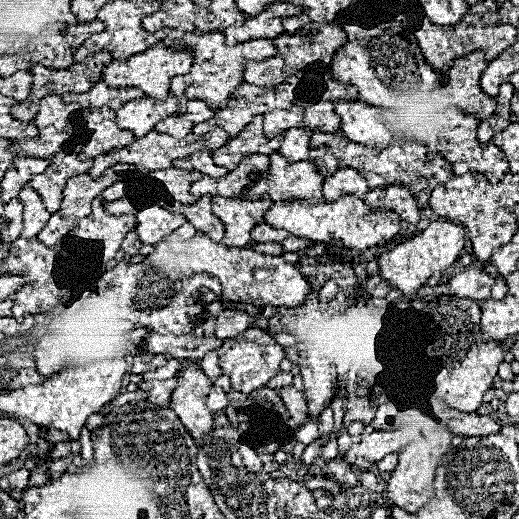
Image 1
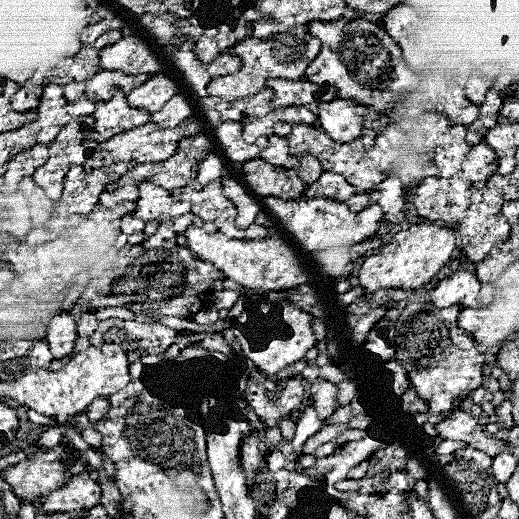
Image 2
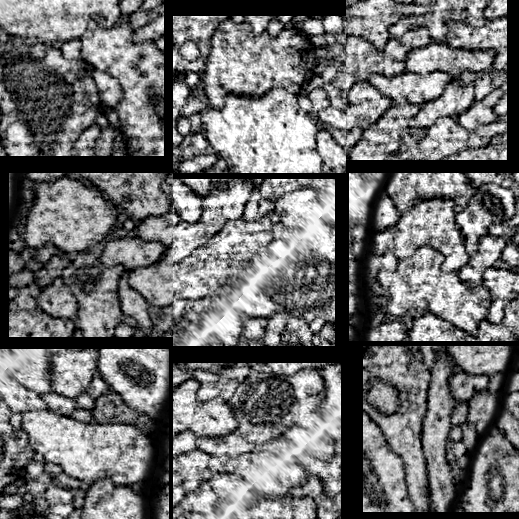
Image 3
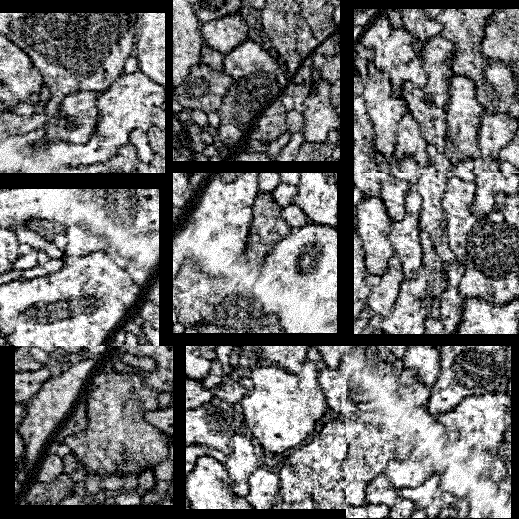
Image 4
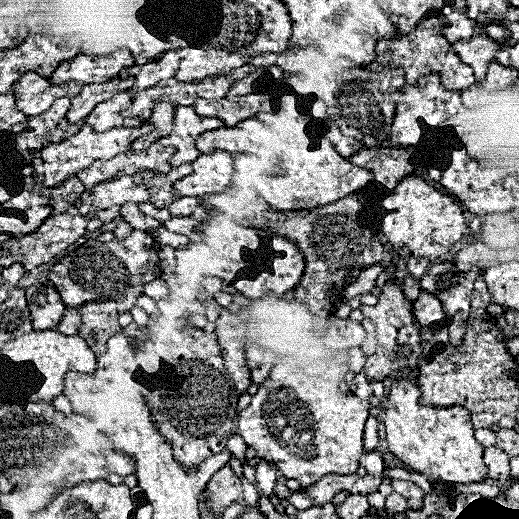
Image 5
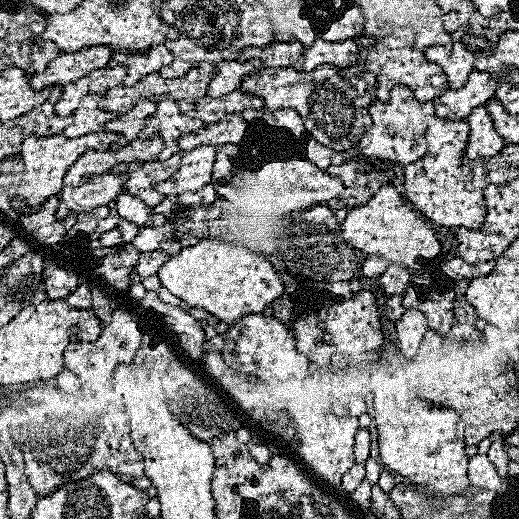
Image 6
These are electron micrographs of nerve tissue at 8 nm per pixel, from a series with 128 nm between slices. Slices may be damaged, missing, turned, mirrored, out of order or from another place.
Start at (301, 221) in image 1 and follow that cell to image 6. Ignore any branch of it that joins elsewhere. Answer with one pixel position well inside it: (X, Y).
(269, 176)

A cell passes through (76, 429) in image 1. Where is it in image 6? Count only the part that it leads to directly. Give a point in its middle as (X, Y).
(32, 346)

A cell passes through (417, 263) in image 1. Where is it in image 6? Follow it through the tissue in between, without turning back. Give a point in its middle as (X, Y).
(386, 226)

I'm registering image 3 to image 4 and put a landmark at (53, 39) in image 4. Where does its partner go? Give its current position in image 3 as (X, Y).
(54, 116)

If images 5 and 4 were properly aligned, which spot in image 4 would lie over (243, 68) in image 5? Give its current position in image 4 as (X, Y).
(454, 246)

